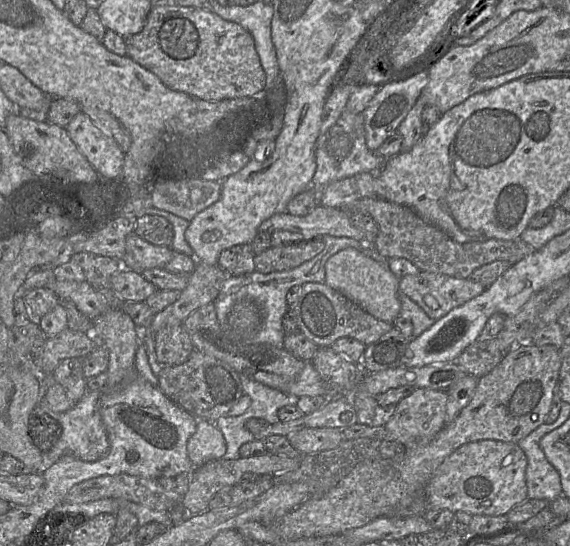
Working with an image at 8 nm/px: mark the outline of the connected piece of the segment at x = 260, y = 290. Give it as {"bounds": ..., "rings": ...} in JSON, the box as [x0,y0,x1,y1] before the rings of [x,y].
{"bounds":[213,235,341,348],"rings":[[[325,235],[322,239],[325,243],[324,249],[311,260],[294,269],[275,271],[268,274],[255,270],[245,275],[227,275],[213,304],[221,328],[231,339],[250,344],[268,343],[277,348],[284,348],[286,335],[283,330],[282,320],[289,310],[286,301],[288,290],[295,285],[301,286],[308,282],[325,282],[324,264],[330,258],[330,254],[341,246],[336,245],[337,242],[333,241],[331,235]]]}

